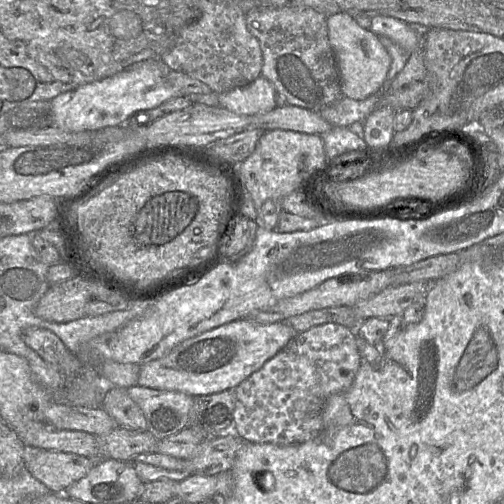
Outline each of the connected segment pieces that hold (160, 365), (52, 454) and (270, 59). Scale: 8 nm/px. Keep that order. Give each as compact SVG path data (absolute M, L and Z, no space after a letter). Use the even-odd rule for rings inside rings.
M238 319L189 338L161 358L140 366L138 386L182 392L190 396L208 395L235 389L274 357L297 332L285 321L260 324Z
M37 447L23 450L24 466L52 493L63 494L67 487L85 477L95 460L61 451L50 451Z
M308 7L257 8L248 12L245 20L262 51L261 75L272 83L285 104L319 112L342 98L326 15Z

